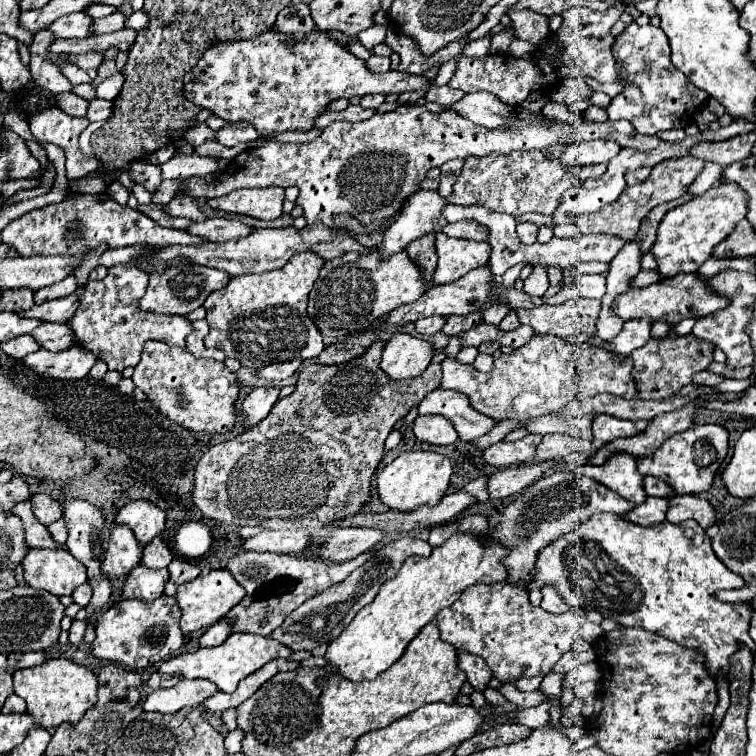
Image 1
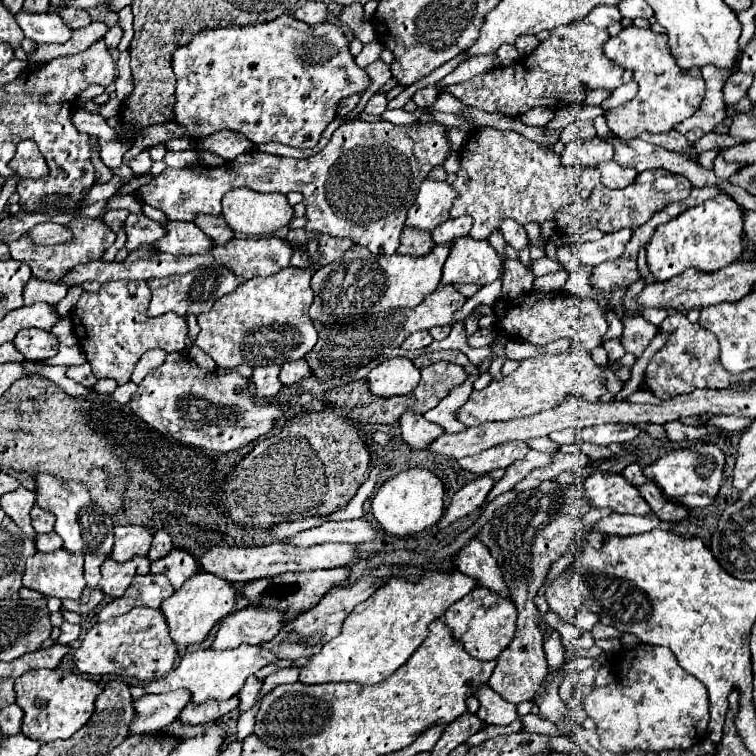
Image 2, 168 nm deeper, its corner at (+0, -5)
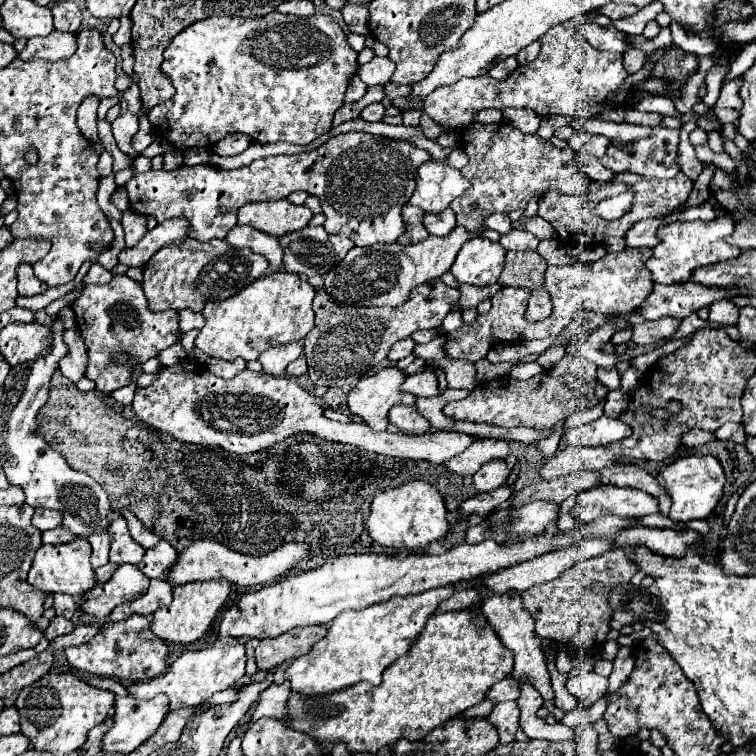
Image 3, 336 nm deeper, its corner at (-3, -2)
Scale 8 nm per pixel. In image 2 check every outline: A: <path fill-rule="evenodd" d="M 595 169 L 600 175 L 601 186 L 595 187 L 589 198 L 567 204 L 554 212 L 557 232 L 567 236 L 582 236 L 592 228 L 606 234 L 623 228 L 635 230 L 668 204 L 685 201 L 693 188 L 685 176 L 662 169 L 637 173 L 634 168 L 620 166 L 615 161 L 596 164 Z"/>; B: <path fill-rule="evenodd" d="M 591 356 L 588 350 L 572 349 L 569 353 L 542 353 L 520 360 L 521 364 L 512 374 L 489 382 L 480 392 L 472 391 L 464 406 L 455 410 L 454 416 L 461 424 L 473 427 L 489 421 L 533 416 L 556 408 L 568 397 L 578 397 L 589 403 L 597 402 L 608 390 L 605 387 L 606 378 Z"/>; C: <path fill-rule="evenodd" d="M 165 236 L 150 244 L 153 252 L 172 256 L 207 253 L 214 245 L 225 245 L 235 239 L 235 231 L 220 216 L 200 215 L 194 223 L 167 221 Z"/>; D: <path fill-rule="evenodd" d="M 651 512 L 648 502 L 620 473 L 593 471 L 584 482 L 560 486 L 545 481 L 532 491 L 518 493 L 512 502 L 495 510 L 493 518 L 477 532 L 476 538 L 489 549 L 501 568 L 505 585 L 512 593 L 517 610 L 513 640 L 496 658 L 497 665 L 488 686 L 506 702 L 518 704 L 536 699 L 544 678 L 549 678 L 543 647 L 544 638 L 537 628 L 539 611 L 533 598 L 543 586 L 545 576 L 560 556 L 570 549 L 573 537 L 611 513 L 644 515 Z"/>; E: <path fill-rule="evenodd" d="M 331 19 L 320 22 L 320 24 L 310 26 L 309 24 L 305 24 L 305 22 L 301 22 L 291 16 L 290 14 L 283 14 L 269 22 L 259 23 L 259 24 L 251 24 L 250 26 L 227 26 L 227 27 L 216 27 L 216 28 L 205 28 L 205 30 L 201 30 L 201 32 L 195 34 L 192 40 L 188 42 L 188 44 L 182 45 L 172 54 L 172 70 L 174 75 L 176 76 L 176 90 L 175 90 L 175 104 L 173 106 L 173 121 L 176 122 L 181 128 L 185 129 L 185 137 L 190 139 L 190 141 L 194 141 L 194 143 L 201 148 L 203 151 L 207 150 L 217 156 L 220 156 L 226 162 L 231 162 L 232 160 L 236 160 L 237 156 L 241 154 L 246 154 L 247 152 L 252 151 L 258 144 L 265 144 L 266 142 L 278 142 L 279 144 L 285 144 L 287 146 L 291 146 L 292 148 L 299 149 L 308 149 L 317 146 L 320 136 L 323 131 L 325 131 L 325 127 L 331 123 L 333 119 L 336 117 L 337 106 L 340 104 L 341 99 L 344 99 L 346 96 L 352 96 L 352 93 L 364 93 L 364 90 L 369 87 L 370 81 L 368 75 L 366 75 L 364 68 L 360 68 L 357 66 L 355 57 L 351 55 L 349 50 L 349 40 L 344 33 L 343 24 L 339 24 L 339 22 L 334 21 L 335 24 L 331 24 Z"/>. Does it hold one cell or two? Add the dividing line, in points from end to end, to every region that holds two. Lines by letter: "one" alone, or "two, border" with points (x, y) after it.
A: two, border (638, 173), (624, 187), (612, 188), (604, 184), (601, 185)
B: one
C: two, border (195, 222), (204, 233), (214, 244)
D: two, border (582, 482), (579, 498), (594, 507), (607, 507), (611, 512)
E: two, border (196, 144), (213, 132), (232, 130), (243, 134), (255, 145)

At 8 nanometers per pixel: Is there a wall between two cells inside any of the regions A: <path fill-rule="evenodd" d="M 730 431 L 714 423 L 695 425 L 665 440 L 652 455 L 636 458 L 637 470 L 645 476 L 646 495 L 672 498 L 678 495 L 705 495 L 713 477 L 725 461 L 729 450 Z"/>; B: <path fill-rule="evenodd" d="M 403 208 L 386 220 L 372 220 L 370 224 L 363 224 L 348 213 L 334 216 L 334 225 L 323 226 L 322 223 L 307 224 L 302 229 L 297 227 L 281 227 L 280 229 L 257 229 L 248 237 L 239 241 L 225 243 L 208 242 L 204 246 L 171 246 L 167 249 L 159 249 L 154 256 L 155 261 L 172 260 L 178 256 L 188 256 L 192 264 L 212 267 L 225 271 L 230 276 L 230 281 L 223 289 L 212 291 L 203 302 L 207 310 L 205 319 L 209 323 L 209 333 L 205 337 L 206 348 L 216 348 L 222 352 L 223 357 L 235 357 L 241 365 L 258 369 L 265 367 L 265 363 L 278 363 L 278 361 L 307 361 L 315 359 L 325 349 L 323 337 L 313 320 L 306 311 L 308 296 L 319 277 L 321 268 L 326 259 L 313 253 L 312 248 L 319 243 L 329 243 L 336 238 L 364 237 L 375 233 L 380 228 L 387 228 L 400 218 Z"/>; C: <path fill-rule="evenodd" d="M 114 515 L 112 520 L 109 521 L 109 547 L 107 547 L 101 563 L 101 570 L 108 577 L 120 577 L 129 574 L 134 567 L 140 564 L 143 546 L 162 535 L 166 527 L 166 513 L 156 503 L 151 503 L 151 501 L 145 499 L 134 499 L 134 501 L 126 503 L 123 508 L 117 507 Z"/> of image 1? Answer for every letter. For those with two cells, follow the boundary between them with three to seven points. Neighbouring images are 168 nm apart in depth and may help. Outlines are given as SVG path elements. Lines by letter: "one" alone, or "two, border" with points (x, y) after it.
A: two, border (645, 476), (651, 475), (661, 478), (678, 493)
B: two, border (311, 250), (297, 252), (279, 268), (236, 274), (230, 278)
C: two, border (121, 508), (118, 511), (117, 517), (129, 527), (136, 540), (142, 546)

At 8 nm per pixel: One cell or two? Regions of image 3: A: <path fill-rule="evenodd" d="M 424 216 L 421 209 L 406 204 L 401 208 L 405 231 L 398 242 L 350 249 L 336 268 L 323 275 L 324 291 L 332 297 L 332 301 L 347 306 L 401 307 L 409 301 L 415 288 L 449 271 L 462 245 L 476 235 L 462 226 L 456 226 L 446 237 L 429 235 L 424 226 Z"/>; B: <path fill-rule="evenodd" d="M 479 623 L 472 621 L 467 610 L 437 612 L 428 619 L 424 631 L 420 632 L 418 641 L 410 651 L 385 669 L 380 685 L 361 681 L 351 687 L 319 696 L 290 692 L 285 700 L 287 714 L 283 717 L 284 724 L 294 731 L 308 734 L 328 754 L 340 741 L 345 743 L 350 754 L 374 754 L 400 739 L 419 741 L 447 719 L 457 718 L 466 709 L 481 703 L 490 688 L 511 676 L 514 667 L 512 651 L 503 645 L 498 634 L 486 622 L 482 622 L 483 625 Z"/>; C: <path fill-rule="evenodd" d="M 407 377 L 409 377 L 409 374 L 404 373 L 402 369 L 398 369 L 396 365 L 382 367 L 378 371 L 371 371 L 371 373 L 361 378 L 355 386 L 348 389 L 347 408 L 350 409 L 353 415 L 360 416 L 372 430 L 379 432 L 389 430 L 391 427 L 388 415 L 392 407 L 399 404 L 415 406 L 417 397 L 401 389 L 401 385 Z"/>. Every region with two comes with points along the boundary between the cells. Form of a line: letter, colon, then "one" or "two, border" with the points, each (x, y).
A: two, border (429, 236), (412, 244), (397, 243)
B: one
C: one

